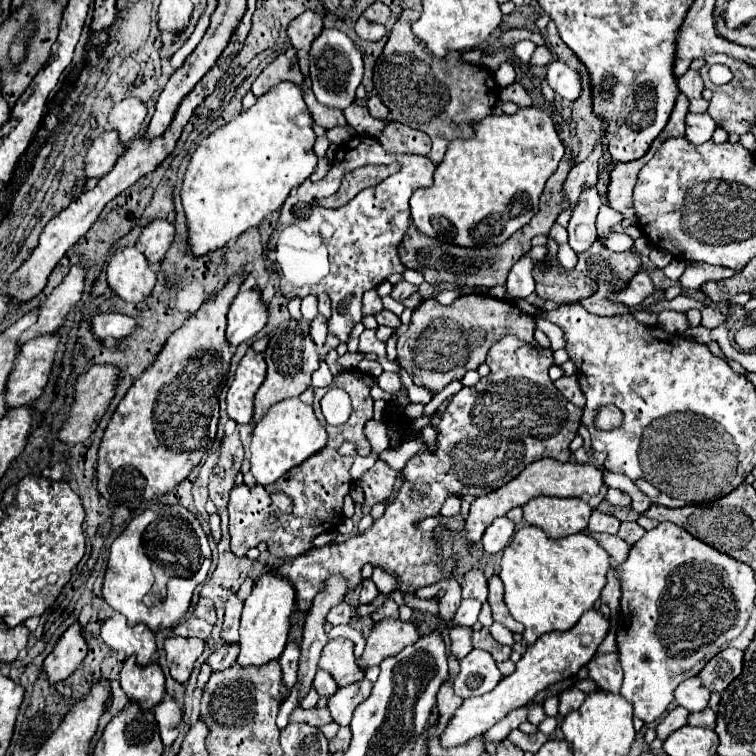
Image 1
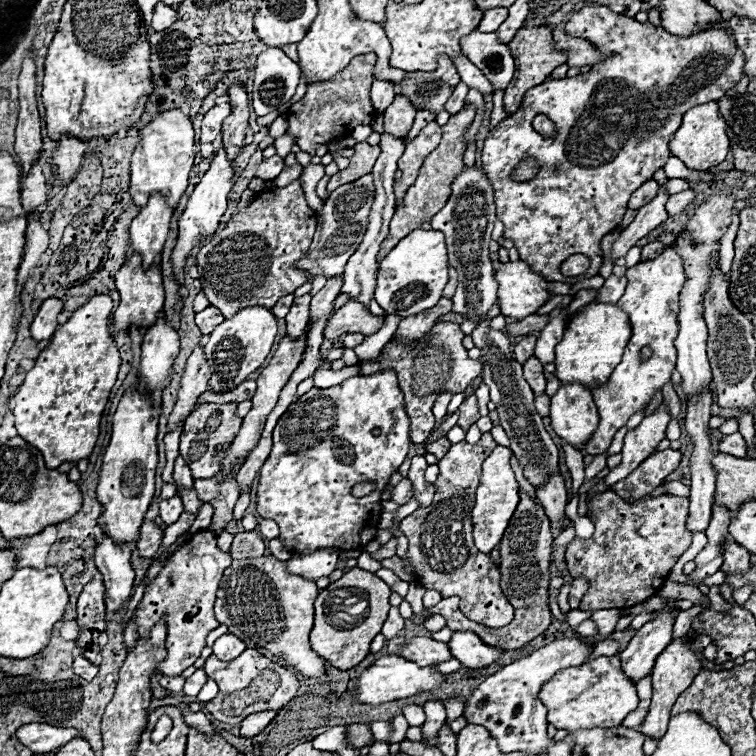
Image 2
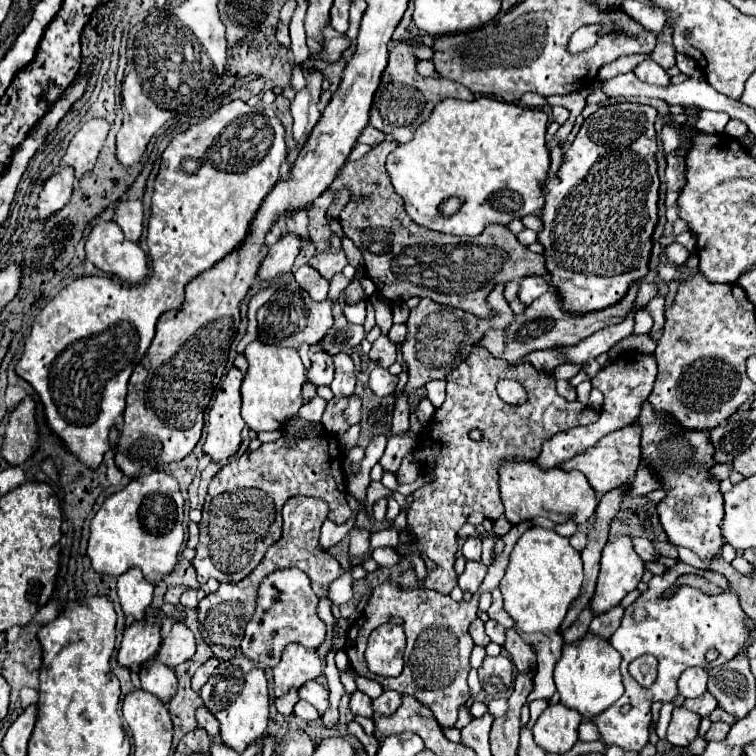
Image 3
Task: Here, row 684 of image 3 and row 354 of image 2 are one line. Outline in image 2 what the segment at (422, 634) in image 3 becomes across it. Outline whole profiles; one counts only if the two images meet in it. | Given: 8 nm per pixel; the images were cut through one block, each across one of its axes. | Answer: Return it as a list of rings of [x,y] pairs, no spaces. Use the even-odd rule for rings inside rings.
[[[438,322],[432,332],[412,344],[400,344],[398,340],[390,340],[380,358],[376,362],[360,364],[360,374],[372,376],[376,372],[394,370],[398,376],[398,386],[404,394],[404,408],[410,418],[410,438],[414,444],[422,444],[434,430],[434,414],[432,404],[440,392],[452,390],[454,394],[464,392],[468,384],[480,376],[480,360],[468,358],[468,350],[462,346],[464,332],[460,330],[460,324],[454,322]]]

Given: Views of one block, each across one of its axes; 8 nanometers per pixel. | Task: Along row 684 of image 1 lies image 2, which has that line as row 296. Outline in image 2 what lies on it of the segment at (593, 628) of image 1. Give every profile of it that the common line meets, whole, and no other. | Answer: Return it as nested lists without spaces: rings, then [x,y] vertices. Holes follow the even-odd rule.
[[[522,260],[506,262],[500,268],[494,268],[494,280],[498,282],[496,304],[504,316],[516,320],[534,314],[552,296],[546,292],[548,280],[534,274]]]

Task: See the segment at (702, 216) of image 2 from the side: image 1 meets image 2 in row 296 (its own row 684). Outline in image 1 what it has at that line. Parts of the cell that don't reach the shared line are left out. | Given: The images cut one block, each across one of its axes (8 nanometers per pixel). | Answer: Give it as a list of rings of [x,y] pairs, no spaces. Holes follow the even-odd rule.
[[[692,676],[688,680],[684,680],[676,692],[674,692],[674,698],[680,706],[684,706],[686,710],[690,712],[700,712],[708,706],[708,700],[710,700],[710,692],[708,688],[704,688],[702,680],[698,676]]]

